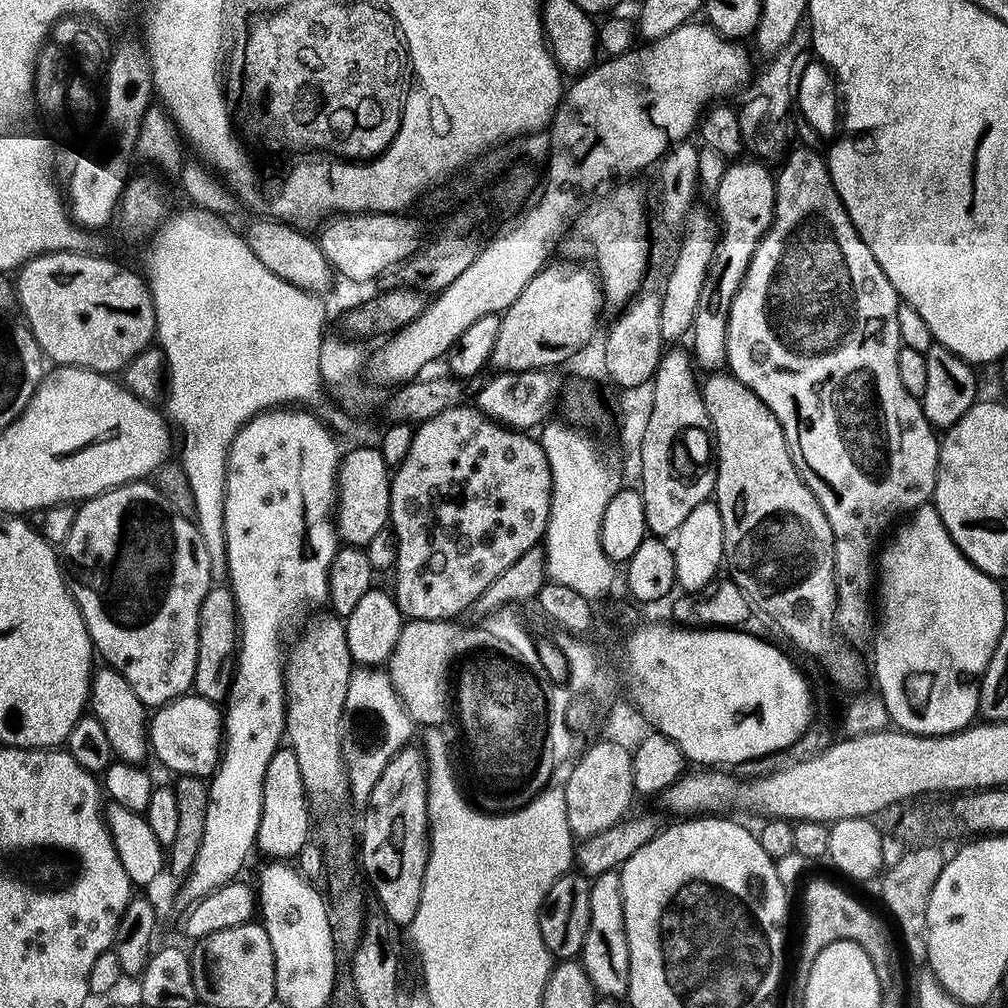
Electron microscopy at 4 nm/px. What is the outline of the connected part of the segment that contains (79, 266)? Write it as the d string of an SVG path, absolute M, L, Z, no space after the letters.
M62 251L45 252L43 255L36 255L32 259L25 261L22 267L14 276L14 300L24 311L23 319L28 325L28 329L34 334L38 342L40 351L44 353L49 361L53 360L53 365L67 366L70 368L85 368L91 372L103 372L105 374L123 373L131 360L140 352L146 351L153 343L156 335L156 311L152 301L151 287L146 283L145 277L136 272L131 272L128 268L123 268L120 264L115 264L112 260L107 260L104 256L83 256L83 251Z

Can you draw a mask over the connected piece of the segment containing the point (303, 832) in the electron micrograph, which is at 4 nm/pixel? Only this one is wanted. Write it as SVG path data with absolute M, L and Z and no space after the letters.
M282 746L274 758L270 758L270 766L266 768L256 848L264 851L273 861L291 861L291 856L298 855L308 844L308 812L310 805L302 786L302 770L298 770L298 758L292 748Z

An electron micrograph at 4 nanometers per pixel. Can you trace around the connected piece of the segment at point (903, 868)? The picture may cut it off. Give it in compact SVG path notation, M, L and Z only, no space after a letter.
M916 846L913 852L904 852L896 861L889 863L879 877L880 900L888 907L890 915L900 927L904 948L917 966L923 965L928 958L928 931L926 930L926 906L930 906L930 890L938 882L938 874L944 869L945 853L936 848Z

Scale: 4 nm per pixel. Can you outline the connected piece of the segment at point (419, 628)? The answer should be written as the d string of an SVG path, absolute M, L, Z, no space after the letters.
M416 619L405 621L386 665L388 682L415 725L441 727L448 716L450 662L478 646L477 630L458 620Z

